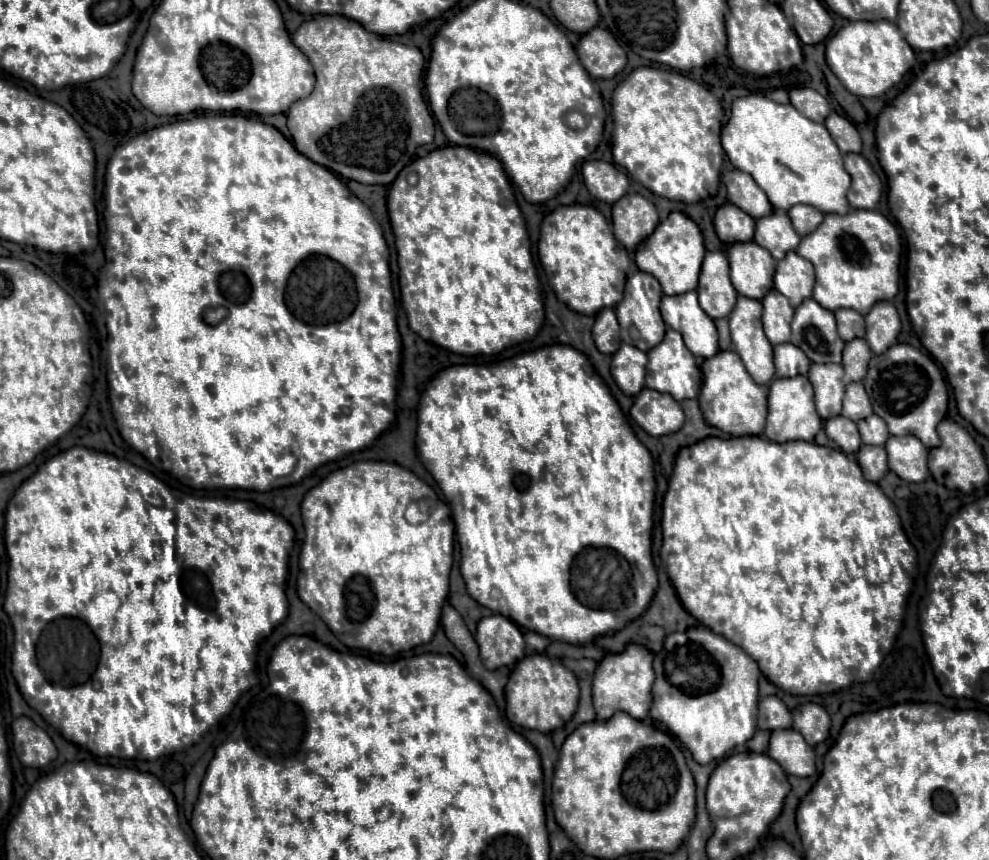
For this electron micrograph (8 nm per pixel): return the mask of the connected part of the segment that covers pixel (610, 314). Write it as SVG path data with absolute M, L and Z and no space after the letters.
M614 308L600 310L592 328L592 336L596 342L596 348L604 354L614 354L620 346L620 326L616 320Z

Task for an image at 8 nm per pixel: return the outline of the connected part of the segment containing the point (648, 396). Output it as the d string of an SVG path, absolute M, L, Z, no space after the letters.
M644 388L630 408L630 416L640 424L650 436L662 436L680 430L684 422L684 412L680 402L670 398L670 394L658 394L656 390Z

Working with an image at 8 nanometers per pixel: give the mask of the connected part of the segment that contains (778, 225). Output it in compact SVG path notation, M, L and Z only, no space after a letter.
M774 210L768 216L762 216L756 220L756 234L754 242L758 242L762 248L766 248L772 258L780 260L786 252L796 250L800 236L792 228L792 222L786 212Z

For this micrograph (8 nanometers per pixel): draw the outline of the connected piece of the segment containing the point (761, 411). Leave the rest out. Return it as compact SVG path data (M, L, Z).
M720 350L714 356L706 358L700 364L700 410L710 426L728 432L730 436L760 436L766 426L766 390L768 386L758 386L750 374L746 374L746 366L742 366L742 358L734 354L734 350Z

